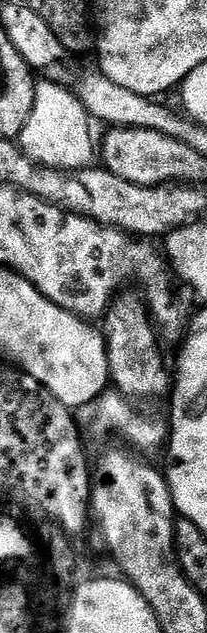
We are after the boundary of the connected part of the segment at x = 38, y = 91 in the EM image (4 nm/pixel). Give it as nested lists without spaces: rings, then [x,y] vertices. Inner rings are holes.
[[[40,81],[35,88],[31,114],[17,135],[17,145],[36,165],[49,170],[78,172],[96,161],[97,146],[91,143],[92,119],[82,101],[55,82]]]

